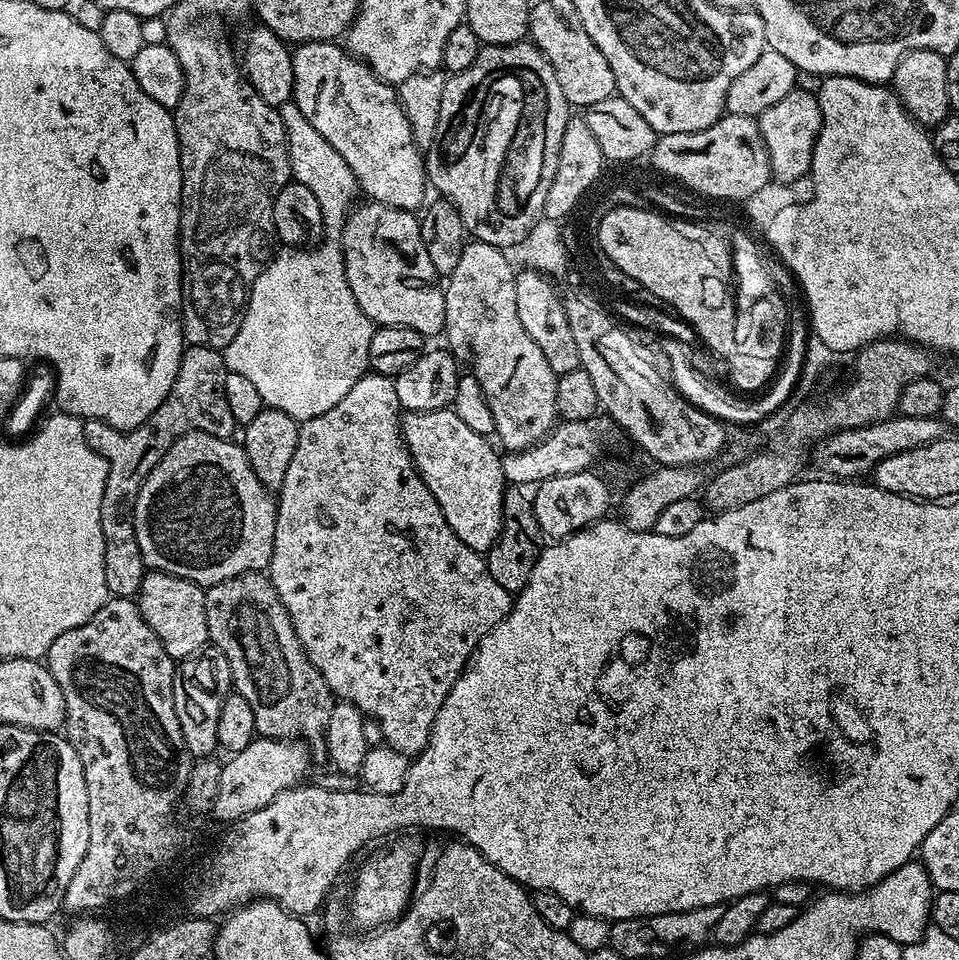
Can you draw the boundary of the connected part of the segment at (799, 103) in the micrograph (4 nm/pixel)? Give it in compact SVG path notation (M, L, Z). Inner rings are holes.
M798 86L790 94L786 94L786 98L774 102L770 110L759 116L760 133L764 145L768 147L772 175L777 181L800 180L803 176L805 179L811 173L814 146L823 121L819 95L804 86Z

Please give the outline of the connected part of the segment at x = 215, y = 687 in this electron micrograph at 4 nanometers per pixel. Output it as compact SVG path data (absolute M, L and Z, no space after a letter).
M201 650L195 656L188 656L176 664L176 673L172 679L174 694L174 714L178 714L178 726L182 730L182 738L193 758L208 758L218 748L218 718L222 696L220 684L232 684L230 662L226 662L226 654L219 650Z

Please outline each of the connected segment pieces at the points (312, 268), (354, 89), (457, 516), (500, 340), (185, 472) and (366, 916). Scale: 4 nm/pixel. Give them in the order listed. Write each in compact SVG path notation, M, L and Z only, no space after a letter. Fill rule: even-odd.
M331 238L315 246L292 246L273 255L248 291L248 303L238 320L238 334L222 350L224 366L233 377L241 376L260 395L261 405L282 410L298 422L318 418L338 406L354 382L369 371L368 355L374 325L358 306L346 282L344 254Z
M323 40L291 49L294 62L292 100L298 110L346 158L359 191L369 201L416 212L425 203L426 160L416 145L410 122L400 105L397 89L380 80L347 47Z
M451 407L429 412L404 412L400 422L400 433L404 435L406 446L416 463L422 482L434 494L442 514L446 514L446 522L450 522L450 530L470 546L470 550L484 554L494 546L502 530L502 502L506 481L504 478L504 461L501 453L496 453L497 445L482 434L474 434L462 418L453 412Z
M473 239L465 246L458 266L454 266L443 285L446 302L443 335L448 336L447 347L457 361L469 360L472 363L470 374L478 378L478 386L482 386L482 394L486 394L486 402L490 402L490 411L494 414L495 439L501 445L504 443L508 452L522 452L525 448L533 448L556 427L558 386L554 370L550 370L542 350L538 350L534 338L526 334L518 318L518 302L514 298L517 269L511 268L504 256L507 256L505 249L495 248L481 240Z
M187 432L165 450L154 470L150 470L134 506L134 534L149 569L174 574L201 586L267 569L274 550L276 500L268 487L258 482L243 447L234 441L205 432Z
M396 844L377 856L372 856L356 872L356 881L352 884L352 897L348 900L348 912L360 930L375 930L383 925L390 924L408 908L414 895L412 883L416 880L416 852L408 844Z

